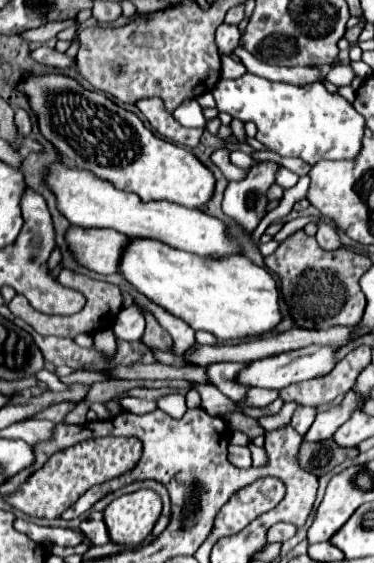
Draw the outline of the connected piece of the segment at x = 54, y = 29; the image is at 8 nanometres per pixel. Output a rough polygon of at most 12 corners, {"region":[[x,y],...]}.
{"region":[[47,22],[39,28],[27,30],[23,34],[27,42],[47,42],[55,38],[57,32],[75,24]]}

